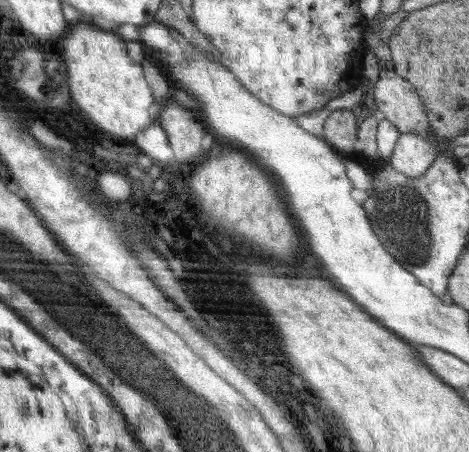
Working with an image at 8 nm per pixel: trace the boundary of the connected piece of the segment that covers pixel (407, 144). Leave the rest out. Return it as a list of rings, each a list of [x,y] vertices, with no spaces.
[[[401,134],[388,162],[409,177],[421,177],[440,151],[440,143],[426,140],[418,134]]]

